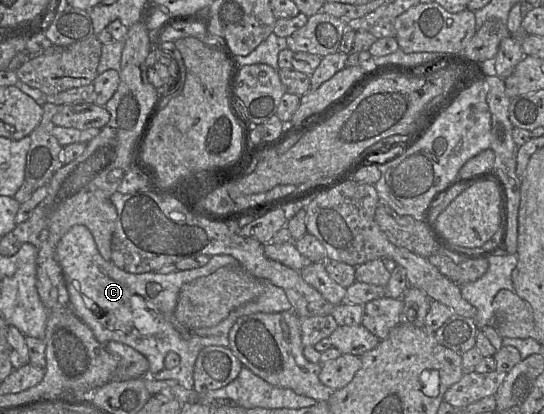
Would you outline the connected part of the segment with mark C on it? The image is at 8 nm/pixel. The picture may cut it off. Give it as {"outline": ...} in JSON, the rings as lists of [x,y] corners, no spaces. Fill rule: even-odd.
{"outline":[[[75,225],[58,242],[56,258],[66,282],[70,306],[75,315],[91,329],[96,340],[102,345],[109,341],[115,341],[132,347],[147,358],[149,373],[153,376],[153,379],[175,380],[188,390],[193,389],[194,386],[194,365],[199,352],[208,346],[229,347],[229,331],[239,318],[257,312],[279,313],[292,310],[292,305],[282,288],[266,279],[260,279],[262,281],[262,294],[233,310],[217,325],[209,328],[189,328],[179,323],[174,318],[174,311],[182,286],[197,278],[207,276],[222,267],[241,268],[239,262],[230,255],[211,256],[210,261],[205,266],[190,270],[178,270],[168,274],[158,272],[133,274],[118,268],[112,261],[105,260],[99,253],[90,230],[84,225]],[[169,352],[175,352],[180,357],[180,363],[172,369],[166,369],[164,365],[165,357]]]}

